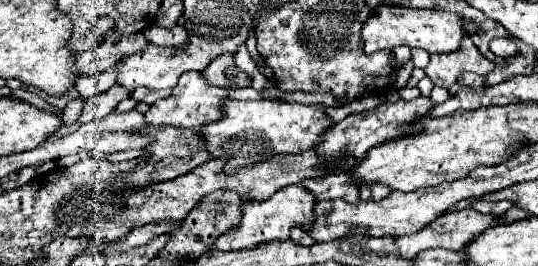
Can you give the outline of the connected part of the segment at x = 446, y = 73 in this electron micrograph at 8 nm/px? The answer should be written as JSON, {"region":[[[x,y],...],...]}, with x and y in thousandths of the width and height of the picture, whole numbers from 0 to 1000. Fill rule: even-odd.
{"region":[[[875,139],[857,154],[857,177],[842,199],[812,199],[797,214],[797,244],[790,252],[794,289],[812,327],[838,327],[849,312],[849,297],[864,274],[879,267],[890,282],[905,282],[916,267],[916,237],[901,222],[887,177],[879,169]]]}

